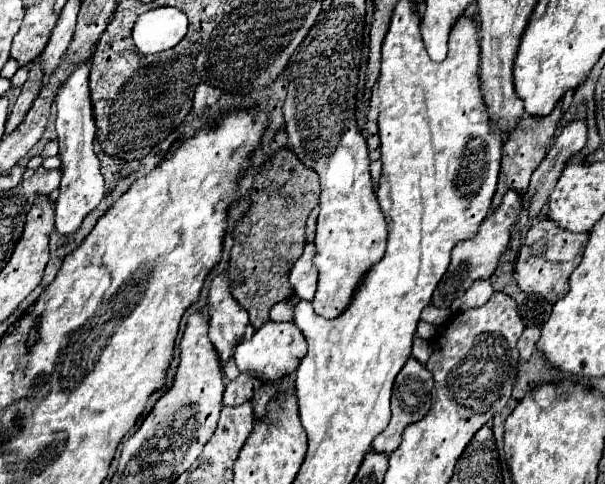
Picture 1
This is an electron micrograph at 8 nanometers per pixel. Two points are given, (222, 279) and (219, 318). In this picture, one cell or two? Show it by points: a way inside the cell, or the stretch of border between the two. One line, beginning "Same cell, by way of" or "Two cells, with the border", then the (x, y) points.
Same cell, by way of (215, 305)

